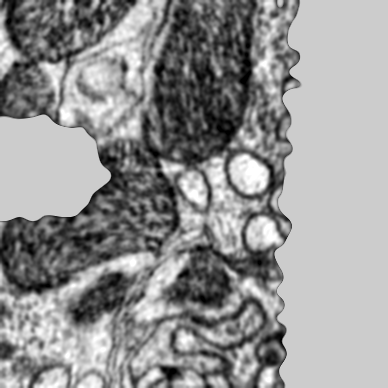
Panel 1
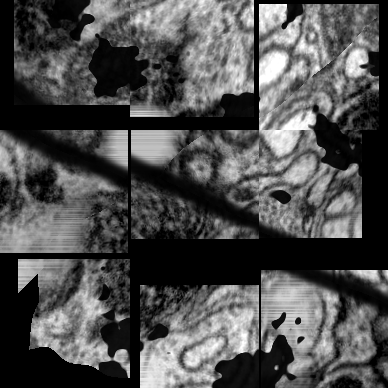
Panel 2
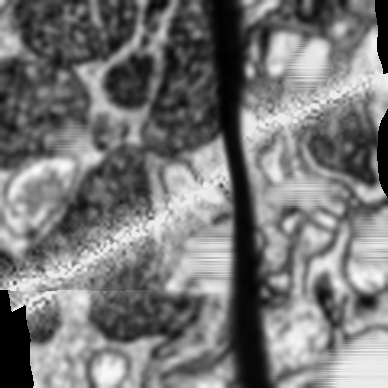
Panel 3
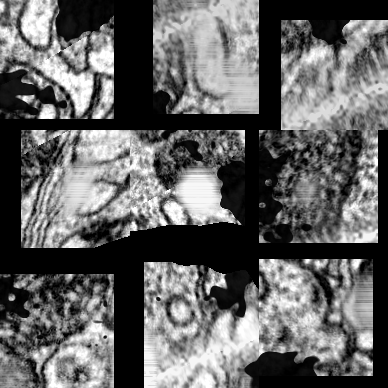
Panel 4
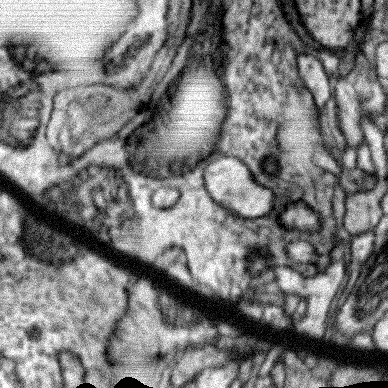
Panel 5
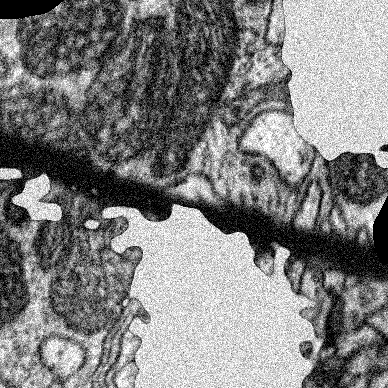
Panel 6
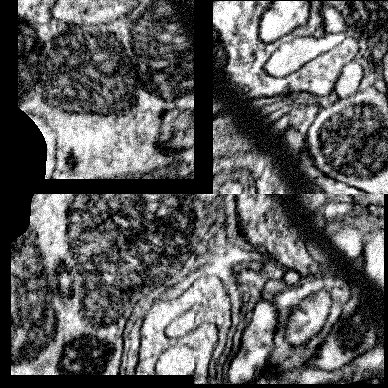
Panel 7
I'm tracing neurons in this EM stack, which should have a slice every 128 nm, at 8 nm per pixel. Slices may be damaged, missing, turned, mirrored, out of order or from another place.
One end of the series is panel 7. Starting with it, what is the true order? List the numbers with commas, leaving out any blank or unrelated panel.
7, 2, 6, 3, 4, 1, 5

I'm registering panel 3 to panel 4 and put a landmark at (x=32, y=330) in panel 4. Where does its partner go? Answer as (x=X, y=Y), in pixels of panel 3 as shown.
(x=68, y=46)

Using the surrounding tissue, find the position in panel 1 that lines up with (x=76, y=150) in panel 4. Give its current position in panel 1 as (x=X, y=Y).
(x=168, y=283)

